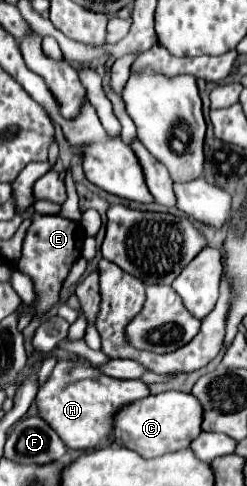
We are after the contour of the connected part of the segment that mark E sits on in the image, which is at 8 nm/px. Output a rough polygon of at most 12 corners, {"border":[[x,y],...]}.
{"border":[[32,215],[18,271],[38,317],[58,303],[80,257],[84,229],[60,215]]}

